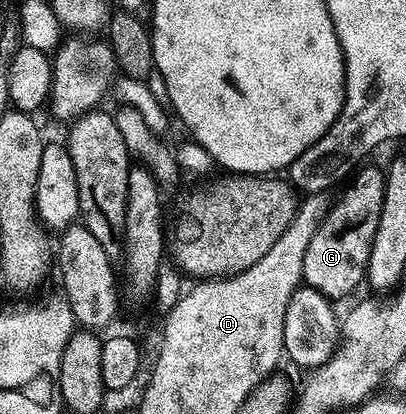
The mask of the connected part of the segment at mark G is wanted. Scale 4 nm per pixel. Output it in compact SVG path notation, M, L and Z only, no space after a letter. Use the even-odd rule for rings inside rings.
M365 168L350 181L351 189L340 200L336 199L327 211L327 217L305 250L303 278L305 284L316 288L331 302L347 296L360 283L364 283L371 247L377 234L377 226L383 209L383 182L385 176L375 168Z

